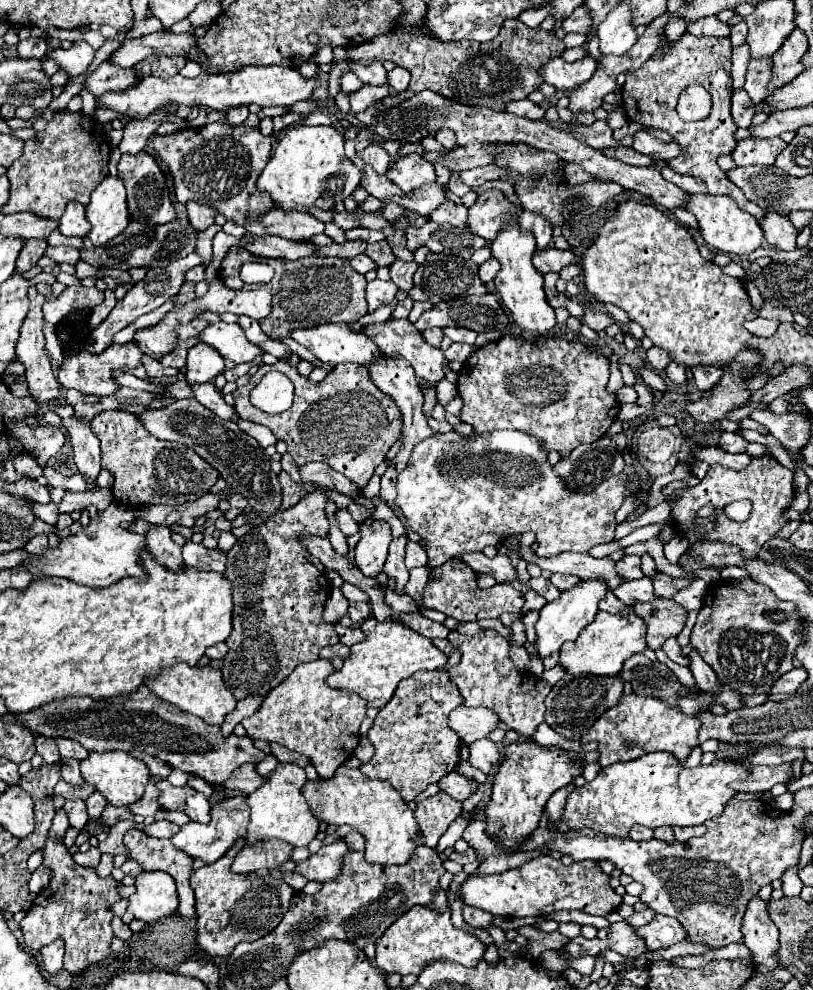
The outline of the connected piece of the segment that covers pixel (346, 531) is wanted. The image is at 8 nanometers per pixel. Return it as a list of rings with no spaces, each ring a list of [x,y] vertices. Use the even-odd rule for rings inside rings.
[[[340,508],[336,512],[336,516],[338,516],[338,524],[340,524],[340,530],[344,536],[354,536],[358,532],[358,524],[352,520],[352,516],[346,508]]]

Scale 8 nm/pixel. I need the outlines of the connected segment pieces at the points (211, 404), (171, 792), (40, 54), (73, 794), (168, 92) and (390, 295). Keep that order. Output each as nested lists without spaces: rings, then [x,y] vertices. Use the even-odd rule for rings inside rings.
[[[204,382],[204,384],[190,384],[192,392],[194,392],[194,398],[206,406],[208,410],[212,410],[214,414],[218,414],[218,418],[224,418],[224,420],[230,420],[232,414],[234,414],[234,408],[228,406],[224,402],[224,398],[220,396],[220,392],[216,390],[216,386],[212,382]]]
[[[160,780],[158,782],[158,790],[160,790],[160,798],[158,798],[158,804],[168,808],[168,810],[184,810],[186,806],[186,798],[196,794],[188,784],[180,786],[180,788],[174,788],[168,780]]]
[[[40,38],[20,40],[20,44],[18,44],[18,56],[20,58],[44,58],[46,52],[48,52],[48,46]]]
[[[60,780],[60,782],[56,784],[54,792],[56,792],[56,794],[60,794],[60,796],[64,796],[66,800],[86,800],[86,798],[88,798],[92,792],[96,792],[96,788],[94,788],[92,784],[72,786],[72,784],[68,784],[68,782]]]
[[[248,66],[238,72],[224,72],[224,74],[206,74],[202,72],[196,78],[182,78],[180,74],[172,78],[156,78],[148,76],[142,78],[134,88],[126,90],[124,94],[104,94],[96,98],[98,106],[102,108],[112,108],[116,112],[128,114],[132,118],[146,118],[156,106],[164,106],[164,102],[176,102],[176,104],[186,104],[186,106],[208,106],[212,110],[228,110],[236,106],[248,106],[248,104],[258,104],[258,106],[292,106],[300,100],[310,100],[312,92],[318,88],[316,76],[314,78],[304,78],[296,68],[284,68],[284,66],[268,66],[268,68],[258,68],[258,66]]]
[[[372,280],[368,282],[366,288],[366,300],[368,300],[368,312],[374,312],[376,308],[390,304],[398,292],[398,286],[394,282],[384,282],[384,280]]]

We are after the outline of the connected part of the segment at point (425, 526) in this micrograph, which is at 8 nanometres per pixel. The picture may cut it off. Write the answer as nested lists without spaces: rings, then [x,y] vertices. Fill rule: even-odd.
[[[452,430],[452,432],[446,432],[446,434],[432,434],[430,438],[416,444],[416,450],[412,452],[408,468],[402,474],[398,474],[398,500],[396,500],[396,504],[400,506],[408,528],[412,532],[416,532],[420,538],[426,540],[428,566],[430,568],[438,568],[438,566],[442,566],[444,562],[452,560],[454,556],[458,556],[462,552],[480,552],[484,546],[490,546],[490,544],[496,546],[496,544],[504,542],[506,538],[510,538],[514,534],[524,534],[524,532],[534,532],[536,534],[538,554],[548,558],[548,556],[554,556],[554,554],[560,554],[560,552],[582,552],[584,554],[596,544],[612,542],[614,540],[614,528],[618,524],[616,522],[616,510],[622,506],[622,502],[626,498],[626,482],[628,482],[626,474],[616,474],[616,476],[608,478],[608,482],[602,482],[600,486],[596,486],[590,492],[574,492],[566,486],[564,478],[560,478],[560,474],[548,464],[548,454],[546,454],[544,442],[540,442],[540,438],[534,438],[534,436],[530,436],[522,430],[494,430],[490,434],[470,434],[470,436],[464,436],[464,434],[458,434],[458,432]]]

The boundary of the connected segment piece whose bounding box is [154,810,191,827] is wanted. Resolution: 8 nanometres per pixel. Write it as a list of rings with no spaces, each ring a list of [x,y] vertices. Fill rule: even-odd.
[[[158,810],[158,812],[154,816],[154,819],[155,821],[169,820],[180,827],[191,821],[190,818],[184,812],[179,811],[164,812],[161,810]]]

